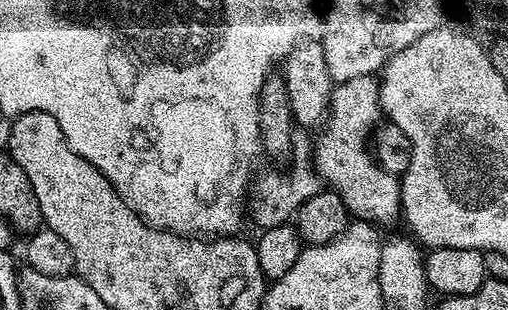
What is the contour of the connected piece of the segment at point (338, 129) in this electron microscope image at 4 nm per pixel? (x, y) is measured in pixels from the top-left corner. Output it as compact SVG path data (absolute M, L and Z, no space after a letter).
M373 75L356 77L334 86L329 113L313 147L313 167L324 186L343 199L354 220L386 229L402 218L401 184L373 158L371 140L382 122L381 85Z

